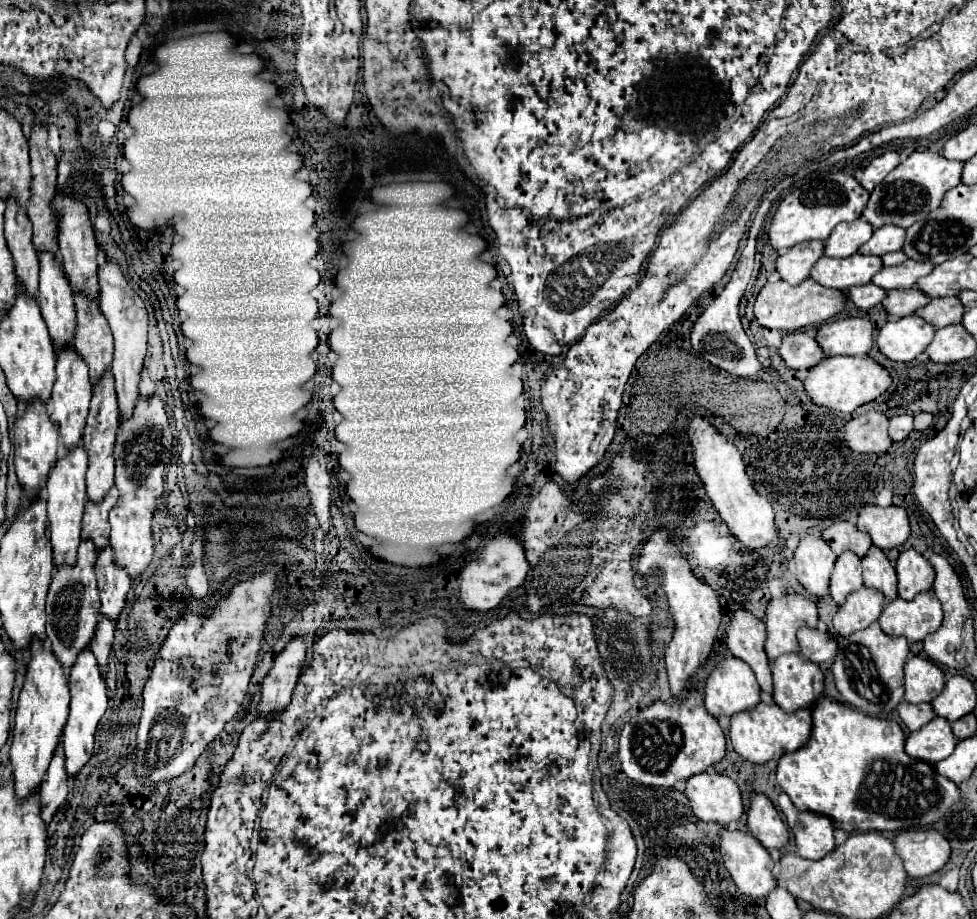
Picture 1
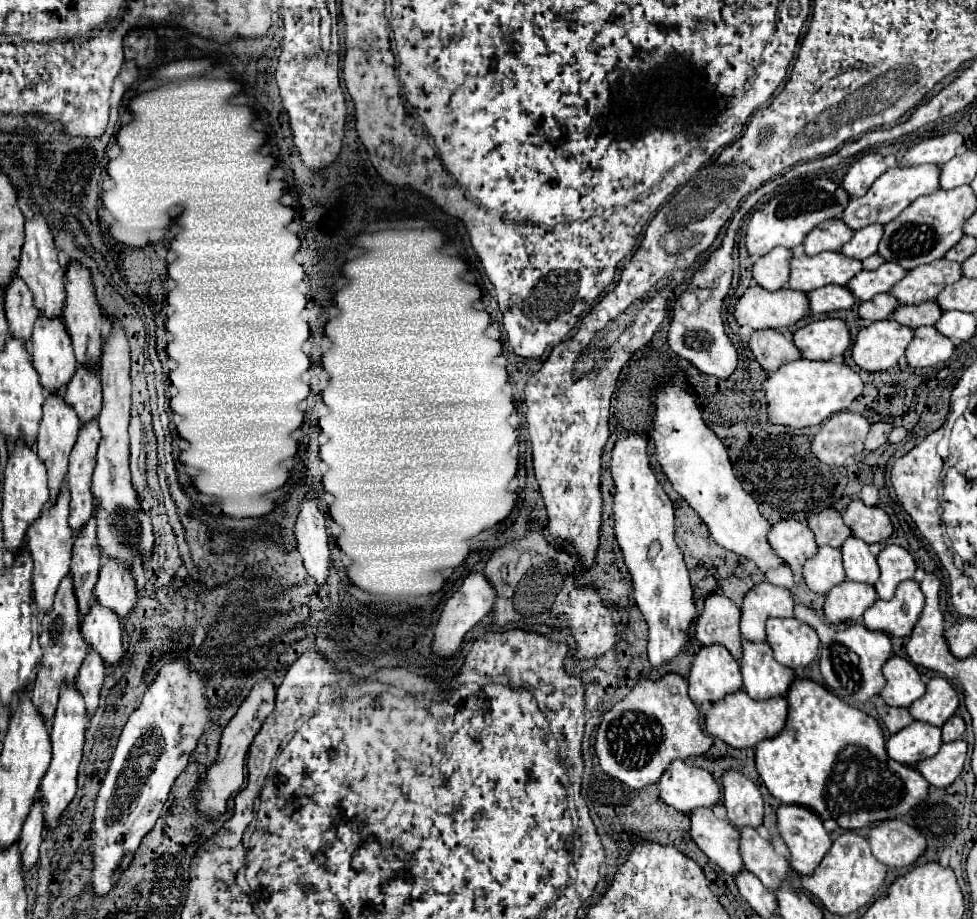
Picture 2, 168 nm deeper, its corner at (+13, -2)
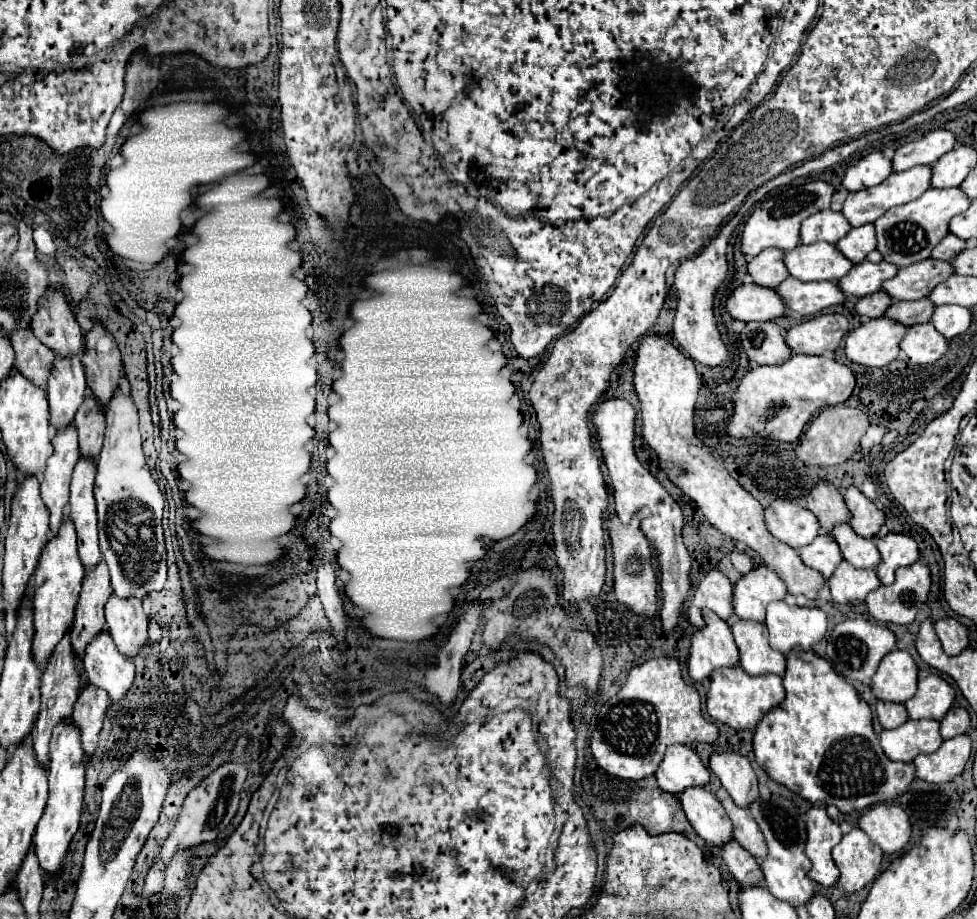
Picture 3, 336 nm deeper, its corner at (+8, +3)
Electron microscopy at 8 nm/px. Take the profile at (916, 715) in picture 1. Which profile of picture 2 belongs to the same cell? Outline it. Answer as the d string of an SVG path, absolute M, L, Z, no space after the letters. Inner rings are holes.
M879 704L877 708L883 724L887 726L887 730L891 734L903 730L905 726L913 724L913 716L909 714L909 708L893 708L893 706L887 706L887 704Z

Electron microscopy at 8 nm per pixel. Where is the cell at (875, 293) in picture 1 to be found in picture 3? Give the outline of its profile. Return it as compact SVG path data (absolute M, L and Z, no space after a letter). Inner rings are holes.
M788 277L776 287L776 293L784 301L788 313L802 315L802 317L816 315L818 311L844 301L844 293L832 281L804 283L798 281L796 277Z

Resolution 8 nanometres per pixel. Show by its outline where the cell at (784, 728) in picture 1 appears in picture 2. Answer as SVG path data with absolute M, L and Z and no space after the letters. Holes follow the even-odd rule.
M739 690L739 692L731 694L729 698L719 700L719 704L713 704L711 712L705 718L705 730L711 736L721 738L727 746L745 750L745 748L753 748L757 742L763 742L767 738L781 734L781 730L785 728L785 722L787 722L787 710L789 710L789 704L785 698L757 702L757 700L751 700L747 696L747 692Z

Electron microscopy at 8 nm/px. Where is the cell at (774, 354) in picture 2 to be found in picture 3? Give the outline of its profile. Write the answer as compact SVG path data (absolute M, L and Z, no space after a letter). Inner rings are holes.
M746 323L740 333L740 341L748 359L758 365L780 365L790 359L790 347L784 343L776 323Z

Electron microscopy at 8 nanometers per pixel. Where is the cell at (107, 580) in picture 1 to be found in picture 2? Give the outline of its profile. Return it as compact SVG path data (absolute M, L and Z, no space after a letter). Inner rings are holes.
M95 598L89 606L89 612L83 618L81 624L83 638L87 640L89 648L97 650L105 664L115 666L123 658L123 630L121 630L121 618L111 612L109 608L101 606Z

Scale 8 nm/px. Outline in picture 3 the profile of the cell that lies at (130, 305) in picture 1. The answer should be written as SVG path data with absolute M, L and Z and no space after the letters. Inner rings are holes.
M116 391L116 399L112 399L106 411L106 437L98 457L94 497L98 505L100 551L110 569L114 595L142 601L152 591L162 591L168 571L162 533L164 497L142 453L136 405L122 391Z

